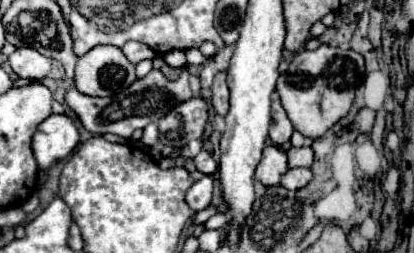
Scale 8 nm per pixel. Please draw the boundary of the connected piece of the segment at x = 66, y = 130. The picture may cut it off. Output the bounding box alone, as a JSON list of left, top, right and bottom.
[33,114,79,170]

